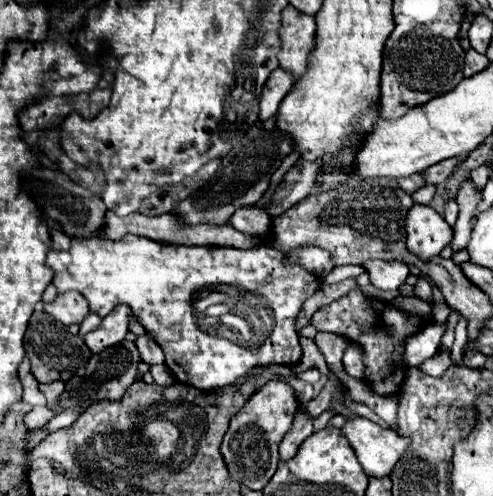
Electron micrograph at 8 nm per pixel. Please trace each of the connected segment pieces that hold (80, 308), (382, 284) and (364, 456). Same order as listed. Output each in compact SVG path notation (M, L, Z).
M64 292L64 296L58 294L54 302L44 304L44 310L62 324L70 326L74 322L80 324L86 318L88 302L84 300L84 296L80 296L80 292Z
M368 260L368 264L364 264L368 276L370 276L370 284L374 284L374 288L380 290L396 290L400 288L400 284L404 284L404 280L408 278L410 270L404 262L386 262L386 260Z
M360 416L350 418L340 432L348 438L364 472L374 478L388 476L408 448L408 440L394 430L382 428Z

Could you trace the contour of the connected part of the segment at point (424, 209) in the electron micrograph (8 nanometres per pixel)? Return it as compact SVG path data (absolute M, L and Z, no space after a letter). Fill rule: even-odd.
M416 204L406 218L408 250L420 260L430 260L452 244L454 230L434 208Z

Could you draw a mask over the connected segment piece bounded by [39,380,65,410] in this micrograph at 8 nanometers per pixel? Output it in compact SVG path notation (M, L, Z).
M56 380L47 384L39 384L39 389L46 397L48 408L52 410L56 401L65 391L65 383L61 380Z

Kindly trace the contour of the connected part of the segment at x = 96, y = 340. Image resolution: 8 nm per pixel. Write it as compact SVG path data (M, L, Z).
M118 304L100 324L100 328L88 332L84 336L86 346L92 348L92 352L102 352L108 346L114 346L126 338L126 332L130 328L130 314L132 310L126 304Z

